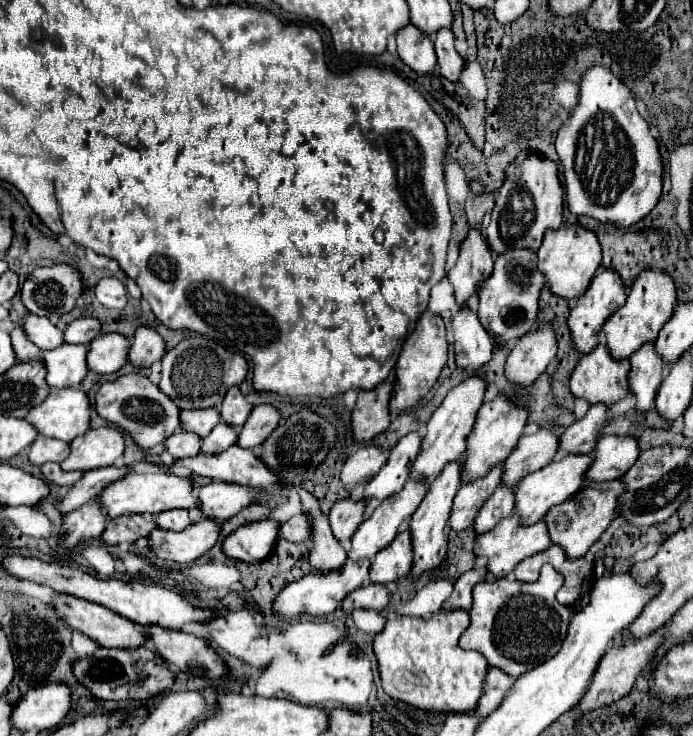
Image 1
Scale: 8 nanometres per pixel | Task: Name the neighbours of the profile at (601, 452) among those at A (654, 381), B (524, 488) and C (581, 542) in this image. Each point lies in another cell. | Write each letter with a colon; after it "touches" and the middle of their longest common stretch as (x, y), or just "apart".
A: apart
B: touches (587, 468)
C: touches (603, 481)

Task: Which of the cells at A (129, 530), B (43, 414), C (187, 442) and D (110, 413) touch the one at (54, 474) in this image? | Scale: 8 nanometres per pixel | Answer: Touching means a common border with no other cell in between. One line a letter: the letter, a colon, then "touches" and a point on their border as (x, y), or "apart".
A: apart
B: apart
C: apart
D: apart

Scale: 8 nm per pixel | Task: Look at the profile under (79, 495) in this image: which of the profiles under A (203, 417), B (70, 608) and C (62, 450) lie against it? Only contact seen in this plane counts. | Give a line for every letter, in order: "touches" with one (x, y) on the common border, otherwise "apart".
A: apart
B: apart
C: apart

